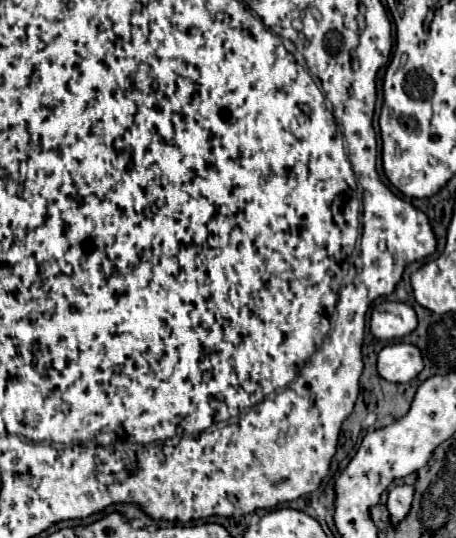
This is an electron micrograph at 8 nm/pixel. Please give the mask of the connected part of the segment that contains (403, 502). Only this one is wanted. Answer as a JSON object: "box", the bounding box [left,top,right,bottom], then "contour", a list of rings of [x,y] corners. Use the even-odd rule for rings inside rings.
{"box":[388,485,414,521],"contour":[[[400,485],[390,491],[388,509],[390,509],[392,521],[400,521],[408,513],[410,503],[412,503],[412,495],[414,495],[414,487],[410,487],[410,485]]]}

